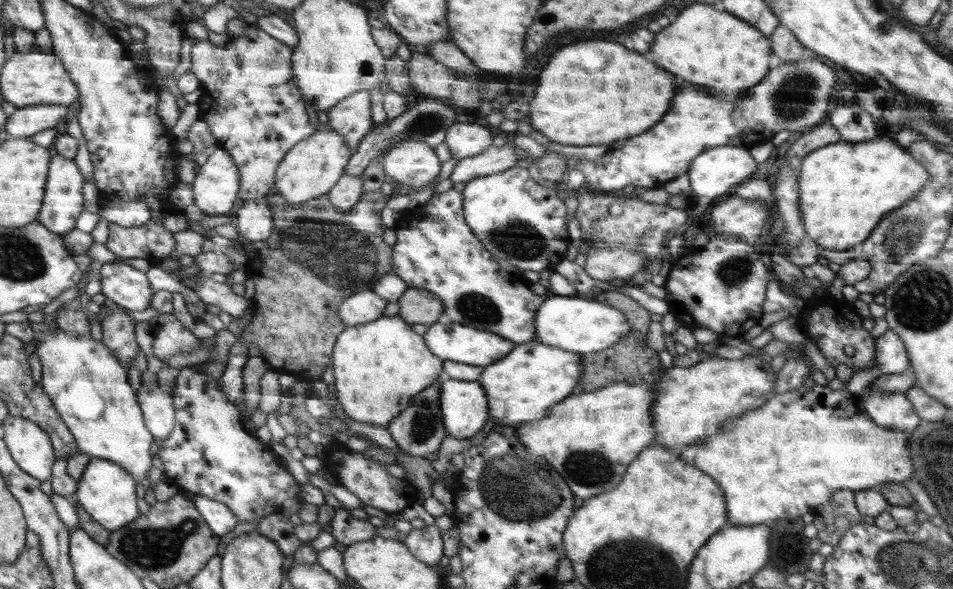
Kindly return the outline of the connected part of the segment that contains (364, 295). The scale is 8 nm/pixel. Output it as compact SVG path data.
M364 290L346 299L337 315L346 327L358 326L381 318L387 305L373 290Z

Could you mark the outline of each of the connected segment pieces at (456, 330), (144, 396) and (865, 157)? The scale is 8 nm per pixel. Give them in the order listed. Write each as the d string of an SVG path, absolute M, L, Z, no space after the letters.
M447 319L438 320L436 323L427 325L425 343L434 356L441 357L443 361L451 360L459 363L466 363L488 367L498 363L509 354L514 348L514 341L508 337L500 336L498 333L484 329L472 328L470 325L458 324Z
M142 385L137 400L144 413L145 424L151 433L165 439L173 432L176 423L176 406L173 404L173 393L164 392L160 387L150 391Z
M877 137L872 141L850 143L838 141L817 148L804 156L797 181L799 182L799 209L805 234L826 250L846 250L870 236L870 232L891 210L914 198L930 180L930 175L918 161L914 161L907 148L891 137Z

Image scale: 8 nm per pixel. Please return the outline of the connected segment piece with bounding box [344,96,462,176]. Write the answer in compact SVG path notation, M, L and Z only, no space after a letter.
M417 96L410 108L404 114L390 120L386 119L380 124L373 125L366 133L366 136L360 141L358 148L354 151L354 156L350 158L346 166L346 175L361 176L361 174L374 161L380 161L384 158L386 152L390 152L400 141L412 139L429 144L432 148L443 143L446 131L450 126L456 123L456 116L462 110L450 104L442 103L439 99Z

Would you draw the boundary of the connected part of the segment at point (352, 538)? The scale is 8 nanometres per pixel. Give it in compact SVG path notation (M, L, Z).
M336 509L336 516L331 522L332 536L336 542L346 545L346 547L375 538L378 534L374 526L367 520L353 518L350 512Z

